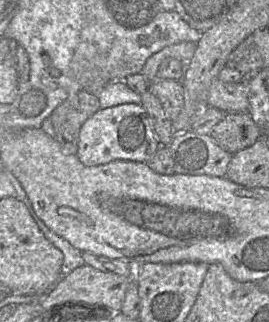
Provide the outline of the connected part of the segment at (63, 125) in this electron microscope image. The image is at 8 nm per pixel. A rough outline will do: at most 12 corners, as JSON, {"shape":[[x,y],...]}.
{"shape":[[81,90],[53,110],[54,138],[77,153],[80,128],[99,109]]}

